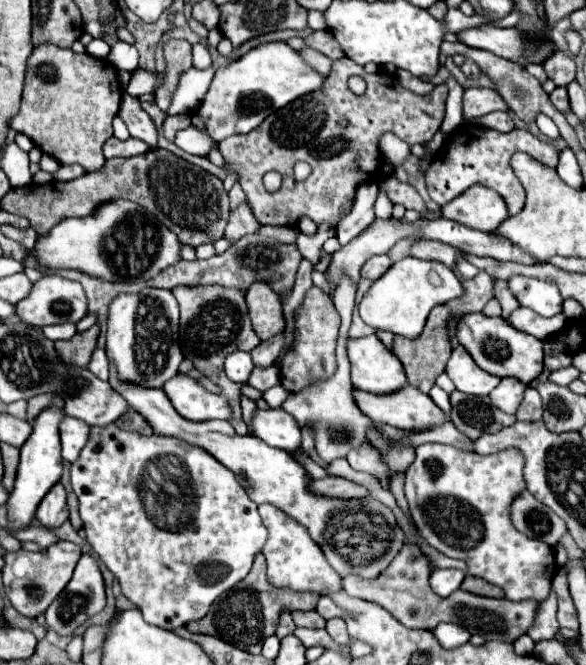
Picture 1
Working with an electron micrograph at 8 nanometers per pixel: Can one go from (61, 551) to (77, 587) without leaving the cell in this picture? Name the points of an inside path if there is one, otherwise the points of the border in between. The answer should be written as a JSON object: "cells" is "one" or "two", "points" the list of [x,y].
{"cells":"two","points":[[45,613],[50,604],[58,597],[58,594],[64,591],[68,582],[72,579],[76,564],[83,554]]}

